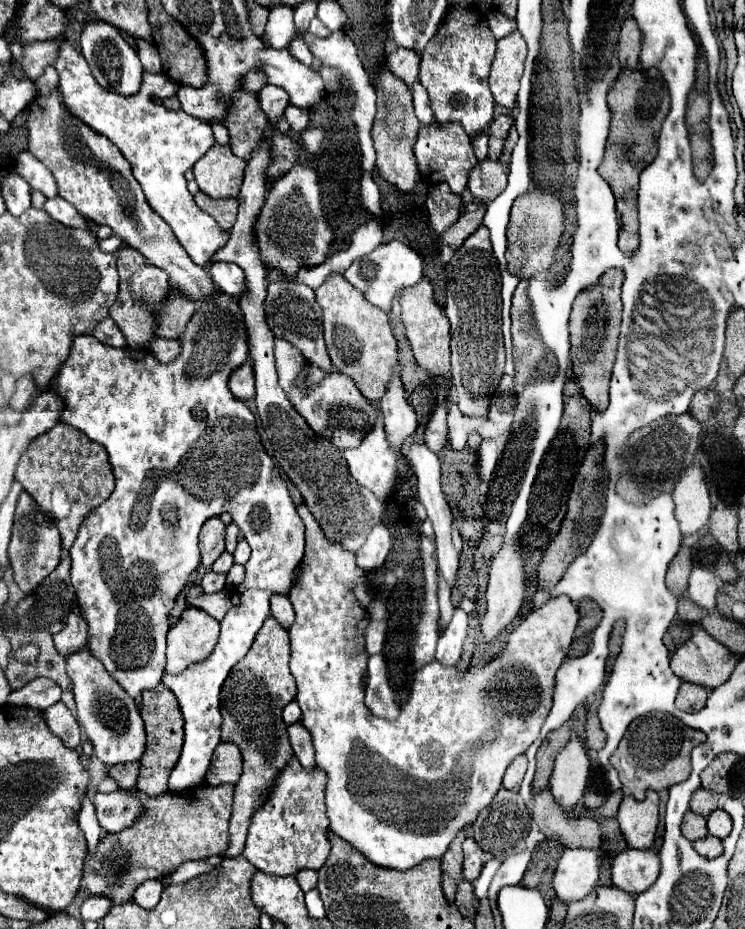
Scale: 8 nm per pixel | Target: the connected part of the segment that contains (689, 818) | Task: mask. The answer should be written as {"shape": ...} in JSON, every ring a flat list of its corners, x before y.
{"shape":[[686,812,684,814,684,820,682,820,682,834,684,838,688,838,690,842,696,842,704,836,708,836,708,830,706,830,706,818,694,814,694,812]]}

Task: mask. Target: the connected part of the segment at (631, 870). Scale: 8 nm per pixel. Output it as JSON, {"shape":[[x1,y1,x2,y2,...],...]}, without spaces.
{"shape":[[626,848,612,862,612,882,616,888,636,896,650,888,660,872,658,854,652,850]]}

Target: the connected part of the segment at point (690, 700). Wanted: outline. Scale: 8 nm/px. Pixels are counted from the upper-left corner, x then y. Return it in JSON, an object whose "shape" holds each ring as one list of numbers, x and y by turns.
{"shape":[[682,682,678,696,676,696,676,706,684,712,696,712,700,710,708,700,708,692,696,684]]}

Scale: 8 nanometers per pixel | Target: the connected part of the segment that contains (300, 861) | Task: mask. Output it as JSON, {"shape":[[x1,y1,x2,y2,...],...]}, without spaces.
{"shape":[[294,756,280,772,268,802,254,812,242,854,250,864,266,874,292,876,306,868,318,870,330,854,326,832,328,816,324,804,324,772,318,768,312,772,304,770]]}

